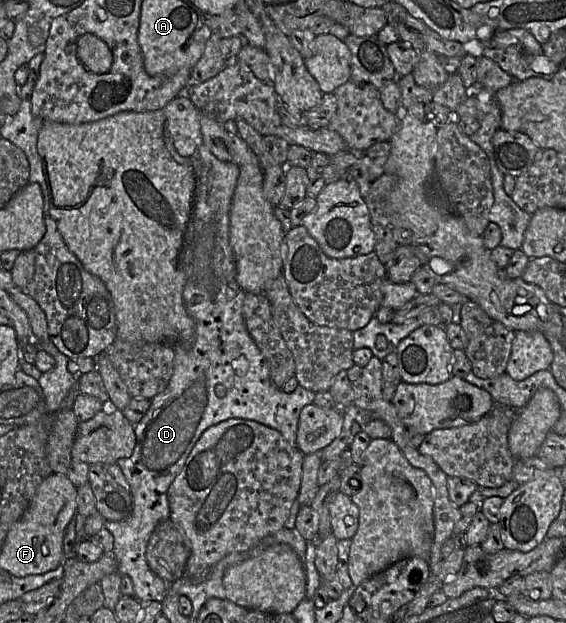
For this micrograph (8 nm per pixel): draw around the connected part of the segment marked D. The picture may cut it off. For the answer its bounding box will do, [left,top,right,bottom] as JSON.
[105,144,316,604]

